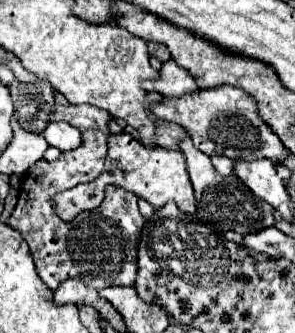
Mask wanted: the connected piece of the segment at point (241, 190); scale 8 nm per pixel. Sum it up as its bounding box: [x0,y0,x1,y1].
[179,139,275,235]

